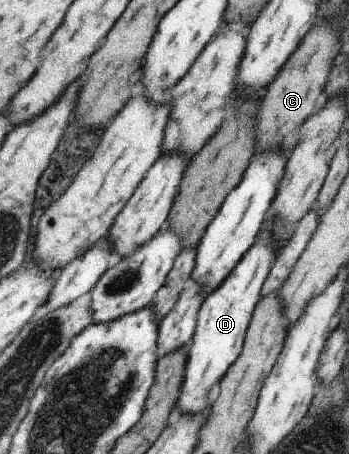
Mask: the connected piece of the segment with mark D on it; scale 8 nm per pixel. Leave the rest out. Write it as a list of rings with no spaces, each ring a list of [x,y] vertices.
[[[263,225],[263,230],[254,246],[244,255],[230,277],[215,290],[201,306],[195,335],[189,345],[186,376],[183,380],[182,394],[177,402],[175,418],[182,415],[198,415],[210,410],[210,394],[214,386],[220,386],[232,364],[242,354],[244,338],[256,306],[263,297],[264,283],[272,270],[276,257],[284,248],[279,244],[279,228]]]

